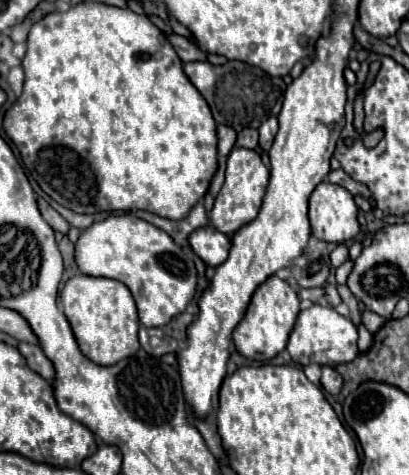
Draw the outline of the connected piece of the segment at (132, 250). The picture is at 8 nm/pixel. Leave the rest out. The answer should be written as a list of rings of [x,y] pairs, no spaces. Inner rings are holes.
[[[111,215],[105,221],[93,223],[89,229],[85,229],[75,243],[75,261],[85,275],[109,277],[125,283],[133,293],[139,321],[145,327],[165,327],[173,317],[181,315],[187,309],[189,301],[195,297],[197,291],[197,269],[193,259],[187,257],[185,251],[163,229],[143,219],[137,219],[135,215]]]

